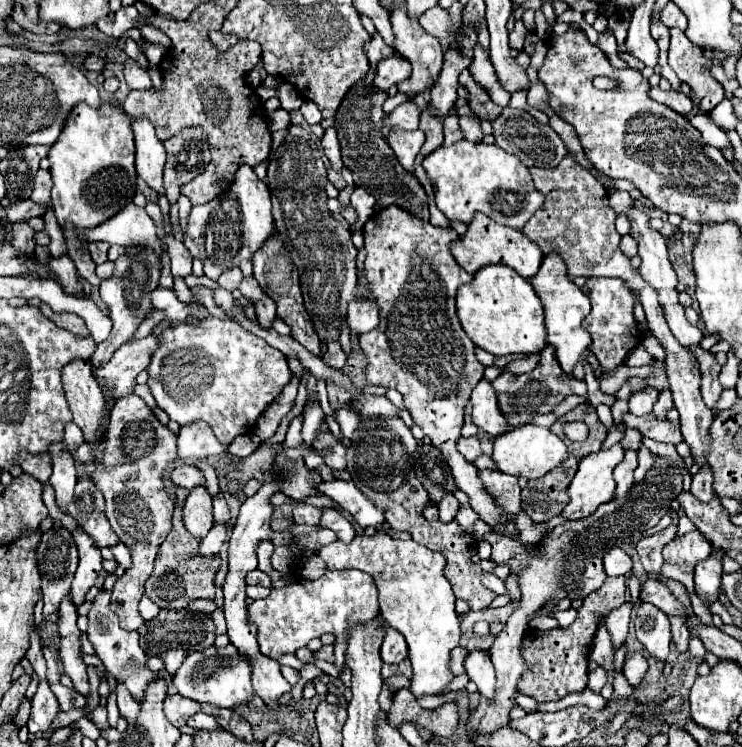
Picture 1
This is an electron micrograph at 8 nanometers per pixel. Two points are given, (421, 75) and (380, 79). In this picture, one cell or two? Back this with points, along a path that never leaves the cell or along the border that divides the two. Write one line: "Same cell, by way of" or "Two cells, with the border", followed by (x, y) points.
Two cells, with the border (396, 52), (405, 59), (408, 59), (412, 65), (409, 78), (401, 81), (398, 86)

